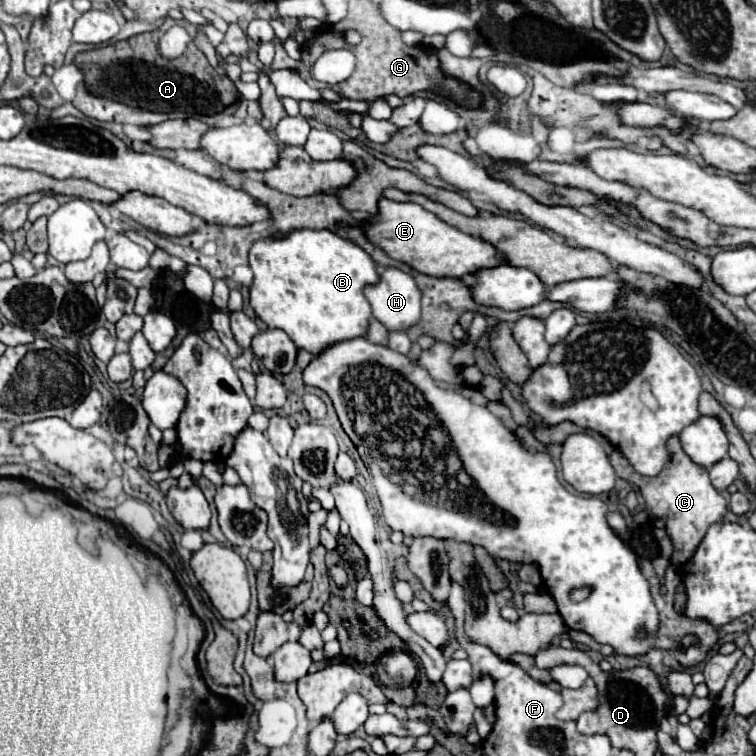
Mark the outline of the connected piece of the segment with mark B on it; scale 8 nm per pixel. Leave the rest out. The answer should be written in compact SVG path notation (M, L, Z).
M295 229L281 237L257 239L249 249L249 267L255 275L249 291L249 301L257 317L269 327L283 329L299 349L317 355L337 341L361 337L367 333L371 305L363 295L363 287L377 283L379 275L375 261L351 239L345 239L329 229Z

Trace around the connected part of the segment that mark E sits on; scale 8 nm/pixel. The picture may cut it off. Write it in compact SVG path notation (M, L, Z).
M381 199L379 213L375 219L367 221L365 231L369 241L381 247L391 259L403 261L409 267L417 269L419 273L431 277L459 279L463 275L473 275L481 269L491 269L509 263L507 255L503 255L503 251L499 251L491 243L447 225L437 215L433 215L431 211L423 209L417 203L399 203L391 199Z

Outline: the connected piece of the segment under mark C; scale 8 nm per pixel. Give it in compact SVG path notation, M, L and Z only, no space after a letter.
M671 435L671 439L667 441L667 449L671 453L669 463L655 477L639 475L631 467L631 463L621 455L621 451L617 451L617 449L613 449L613 453L611 453L611 463L615 467L617 477L621 477L621 479L625 479L625 481L629 481L629 483L639 487L639 491L641 491L641 495L645 499L649 515L653 519L663 519L665 521L667 535L669 535L669 539L673 543L671 563L673 565L681 565L681 563L691 559L691 555L695 553L697 545L705 537L709 525L713 525L713 523L723 519L723 515L727 513L727 501L711 485L707 469L699 467L697 463L693 463L685 455L685 451L683 451L683 447L679 443L679 435Z

